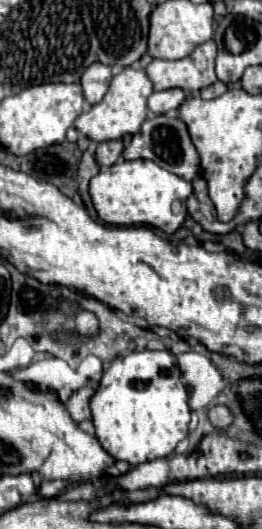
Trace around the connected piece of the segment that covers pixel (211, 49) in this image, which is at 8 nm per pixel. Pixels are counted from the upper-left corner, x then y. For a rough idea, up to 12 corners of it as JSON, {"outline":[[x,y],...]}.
{"outline":[[210,39],[178,61],[152,59],[154,91],[198,93],[218,79]]}

